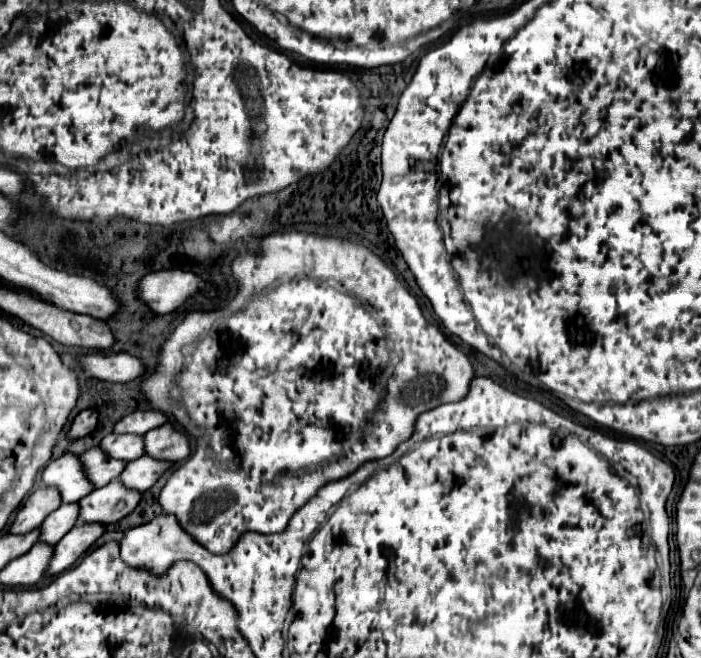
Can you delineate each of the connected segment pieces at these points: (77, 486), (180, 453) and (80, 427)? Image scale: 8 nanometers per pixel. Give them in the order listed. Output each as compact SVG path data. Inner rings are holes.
M64 454L44 468L40 482L42 486L56 488L62 502L78 502L92 492L92 484L86 480L80 468L80 460L74 454Z
M164 424L144 434L144 452L154 460L182 462L190 454L190 444L186 434Z
M84 410L84 412L80 412L80 414L74 418L74 422L72 422L70 430L68 430L68 438L70 438L70 440L78 440L78 438L90 434L90 432L96 428L96 422L98 422L98 414L96 414L94 410Z

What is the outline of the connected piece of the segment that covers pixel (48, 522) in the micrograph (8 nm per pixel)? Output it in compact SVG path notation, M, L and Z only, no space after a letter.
M62 504L40 524L38 542L56 544L66 532L70 532L78 522L78 504Z

